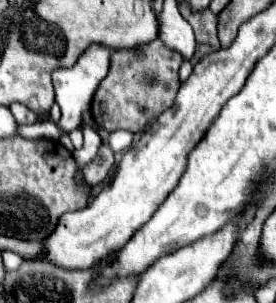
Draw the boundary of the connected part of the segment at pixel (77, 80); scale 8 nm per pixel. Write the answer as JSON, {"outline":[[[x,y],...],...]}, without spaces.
{"outline":[[[91,43],[83,55],[79,57],[79,61],[69,67],[69,69],[55,69],[53,71],[53,87],[55,87],[55,101],[61,107],[61,119],[59,119],[59,127],[63,131],[73,131],[79,125],[79,119],[83,115],[83,111],[89,107],[95,89],[99,87],[99,83],[105,79],[107,71],[109,71],[109,63],[111,63],[111,55],[115,49],[101,45],[101,43]]]}

